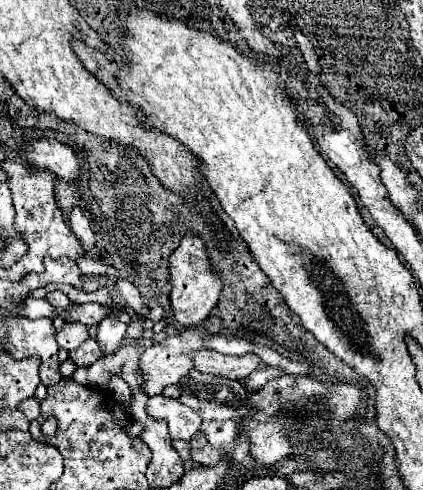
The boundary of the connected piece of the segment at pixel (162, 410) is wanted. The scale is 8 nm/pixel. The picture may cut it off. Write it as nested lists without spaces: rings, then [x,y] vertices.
[[[163,394],[147,400],[147,414],[153,420],[165,420],[173,440],[189,440],[201,426],[199,414],[173,398],[163,398]]]

